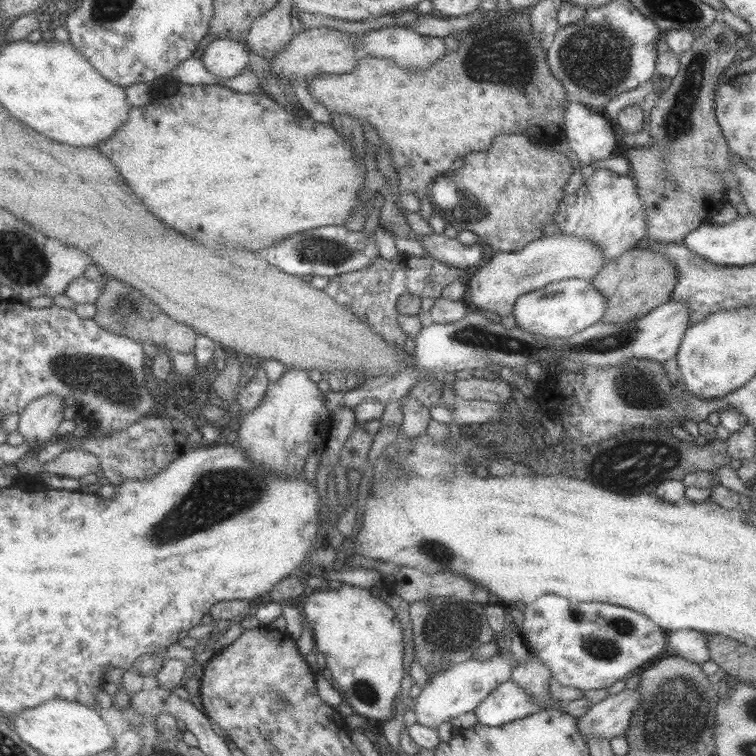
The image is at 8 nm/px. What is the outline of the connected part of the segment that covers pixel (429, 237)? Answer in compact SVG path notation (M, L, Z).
M433 231L426 235L416 235L416 240L423 247L428 257L437 259L443 264L454 266L468 272L483 264L485 244L463 246L456 238L448 238Z

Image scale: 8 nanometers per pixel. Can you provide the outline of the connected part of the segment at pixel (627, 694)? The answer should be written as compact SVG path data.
M636 688L622 690L593 703L585 714L576 718L576 731L585 741L622 735L628 727L631 713L637 708L639 698Z

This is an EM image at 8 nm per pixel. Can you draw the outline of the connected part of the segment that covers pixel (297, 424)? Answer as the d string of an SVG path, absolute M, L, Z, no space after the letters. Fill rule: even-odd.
M306 370L290 371L278 380L271 382L260 405L251 413L243 415L238 430L239 447L249 456L254 464L280 474L280 476L299 476L305 471L308 456L311 452L324 448L330 431L332 415L326 407L326 393L319 389L317 382L309 378Z

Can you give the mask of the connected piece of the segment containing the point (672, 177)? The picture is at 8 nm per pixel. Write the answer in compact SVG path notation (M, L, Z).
M717 19L702 29L692 45L678 56L677 74L667 89L658 94L657 102L649 112L647 131L653 144L624 147L619 152L629 164L629 175L643 203L643 217L647 221L645 236L666 243L682 244L688 232L706 222L713 209L721 209L726 203L726 188L719 173L727 170L731 155L714 115L714 92L723 79L723 70L736 63L743 54L735 47L740 35L722 20Z

